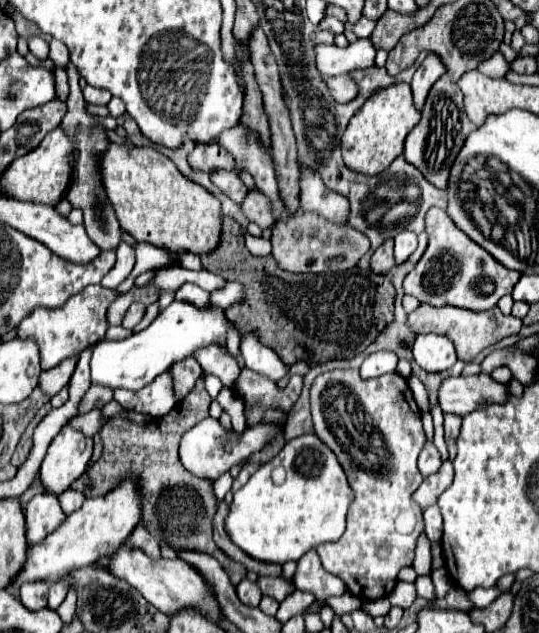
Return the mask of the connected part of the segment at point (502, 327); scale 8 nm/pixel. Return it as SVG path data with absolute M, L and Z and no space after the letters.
M420 304L414 312L408 314L408 326L416 334L424 334L424 332L446 334L456 344L458 358L464 360L464 362L472 362L484 348L500 342L506 336L518 334L520 328L522 328L522 320L512 316L512 314L504 316L498 308L490 308L490 310L484 310L484 312L474 312L474 310L456 308L456 306L434 308L430 304Z

